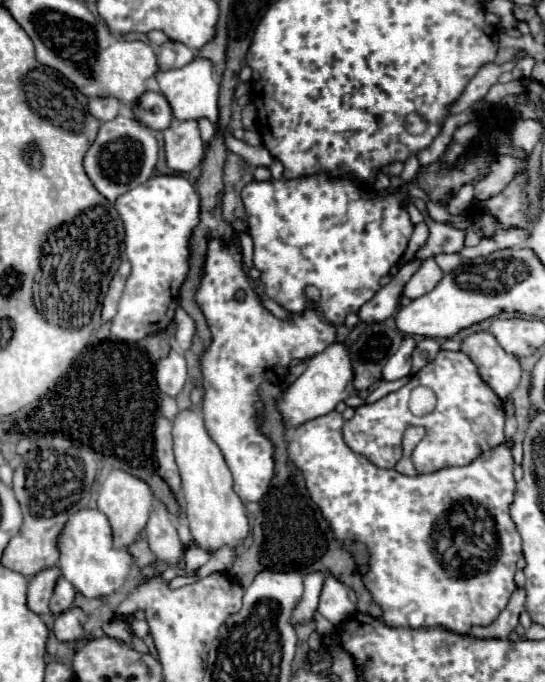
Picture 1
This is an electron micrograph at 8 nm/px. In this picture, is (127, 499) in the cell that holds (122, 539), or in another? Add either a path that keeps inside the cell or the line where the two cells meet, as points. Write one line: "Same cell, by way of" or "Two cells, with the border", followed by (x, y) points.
Same cell, by way of (124, 519)

